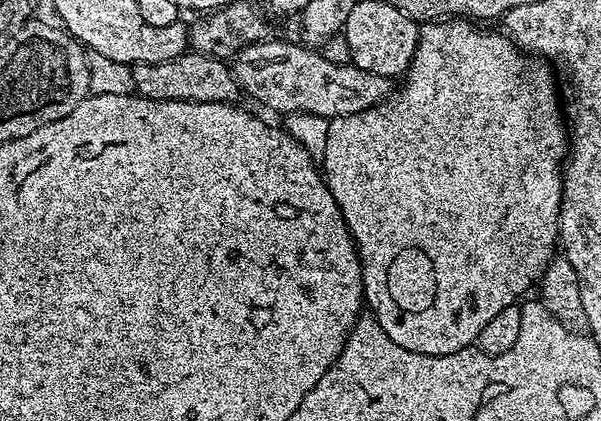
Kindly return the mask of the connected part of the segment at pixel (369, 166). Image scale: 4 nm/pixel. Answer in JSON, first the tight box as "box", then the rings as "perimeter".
{"box":[321,17,569,355],"perimeter":[[[451,17],[446,21],[432,21],[422,24],[419,29],[419,44],[415,50],[415,55],[411,58],[411,66],[402,80],[404,83],[400,87],[398,84],[391,94],[386,99],[382,99],[376,107],[370,107],[361,113],[353,113],[349,117],[337,117],[330,120],[329,137],[325,137],[325,153],[321,160],[321,174],[327,181],[329,193],[333,193],[333,201],[337,201],[337,205],[341,209],[347,232],[354,237],[355,248],[359,251],[359,264],[361,265],[361,277],[363,278],[363,297],[366,310],[375,316],[375,319],[381,325],[381,329],[385,329],[385,333],[389,333],[389,337],[394,343],[401,345],[401,349],[409,349],[413,353],[448,355],[449,353],[457,353],[461,349],[472,346],[478,340],[481,329],[485,329],[485,325],[489,325],[491,318],[497,317],[497,313],[501,313],[501,309],[516,306],[524,298],[522,295],[534,283],[536,286],[542,280],[543,274],[547,272],[547,267],[557,255],[559,210],[563,200],[563,168],[565,166],[565,156],[569,151],[569,127],[566,122],[563,124],[563,119],[559,116],[559,95],[555,92],[555,79],[551,76],[550,69],[547,68],[550,66],[542,58],[520,51],[514,41],[507,38],[502,30],[482,31],[479,27],[482,26],[478,22],[466,17]]]}

